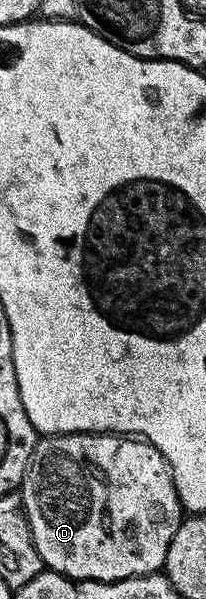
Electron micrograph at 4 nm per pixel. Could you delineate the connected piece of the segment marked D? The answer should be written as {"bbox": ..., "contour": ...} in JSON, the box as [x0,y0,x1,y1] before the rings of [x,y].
{"bbox":[21,434,185,582],"contour":[[[48,434],[40,437],[27,465],[27,474],[23,478],[21,493],[23,506],[27,510],[27,522],[31,526],[31,535],[44,567],[48,571],[63,574],[66,578],[74,578],[81,582],[120,582],[126,578],[136,578],[142,574],[162,571],[165,556],[169,552],[169,544],[185,517],[185,511],[183,505],[179,503],[177,488],[173,484],[173,476],[165,456],[161,456],[161,452],[157,452],[157,448],[153,448],[150,442],[122,434]]]}

